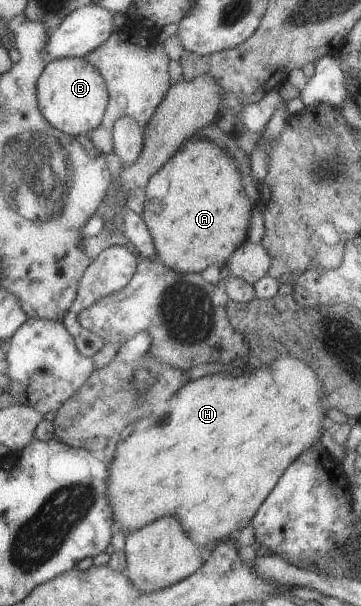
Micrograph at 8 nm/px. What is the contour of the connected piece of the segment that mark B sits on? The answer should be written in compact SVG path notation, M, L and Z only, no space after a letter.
M83 57L48 59L36 80L36 99L43 118L55 130L71 136L97 128L109 100L103 77Z

